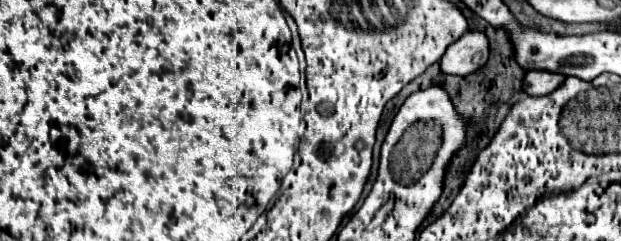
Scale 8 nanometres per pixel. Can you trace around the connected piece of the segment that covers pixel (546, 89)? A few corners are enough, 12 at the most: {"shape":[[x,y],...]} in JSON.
{"shape":[[532,70],[524,76],[528,96],[546,96],[564,76]]}

